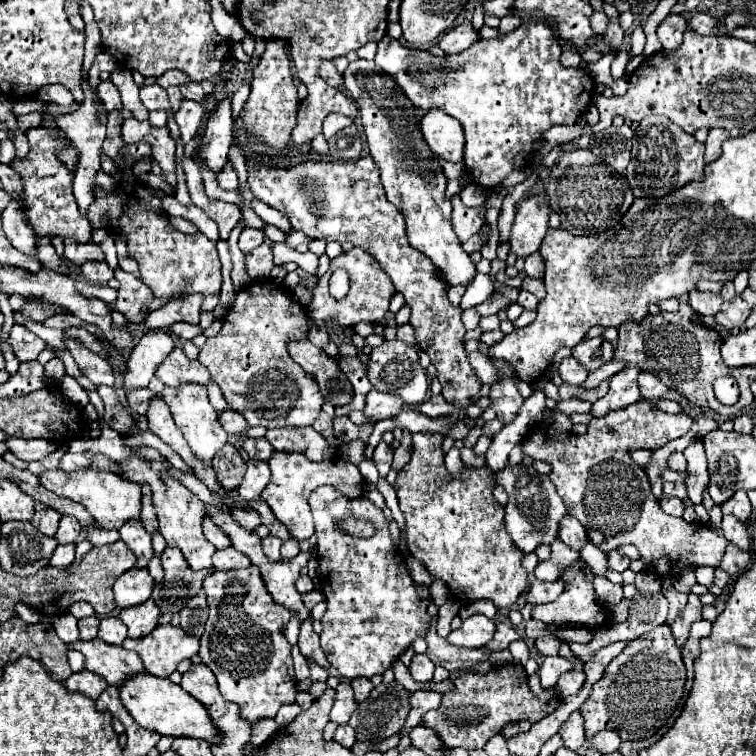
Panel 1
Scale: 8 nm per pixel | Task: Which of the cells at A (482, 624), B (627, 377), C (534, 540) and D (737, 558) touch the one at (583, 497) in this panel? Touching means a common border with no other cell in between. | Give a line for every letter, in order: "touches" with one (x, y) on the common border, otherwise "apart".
A: apart
B: touches (616, 409)
C: touches (558, 494)
D: touches (723, 554)

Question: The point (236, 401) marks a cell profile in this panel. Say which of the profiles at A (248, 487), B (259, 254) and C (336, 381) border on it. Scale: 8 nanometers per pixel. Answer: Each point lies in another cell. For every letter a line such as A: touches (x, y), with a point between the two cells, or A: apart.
A: apart
B: touches (261, 280)
C: touches (291, 357)

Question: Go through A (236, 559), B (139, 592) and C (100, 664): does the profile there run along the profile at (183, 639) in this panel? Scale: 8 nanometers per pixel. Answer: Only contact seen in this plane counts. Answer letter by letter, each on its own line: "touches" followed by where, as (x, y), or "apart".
A: apart
B: apart
C: touches (137, 655)

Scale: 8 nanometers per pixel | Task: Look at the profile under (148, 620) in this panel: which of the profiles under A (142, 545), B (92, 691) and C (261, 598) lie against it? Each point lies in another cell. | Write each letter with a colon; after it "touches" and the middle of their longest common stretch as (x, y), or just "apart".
A: apart
B: apart
C: apart

